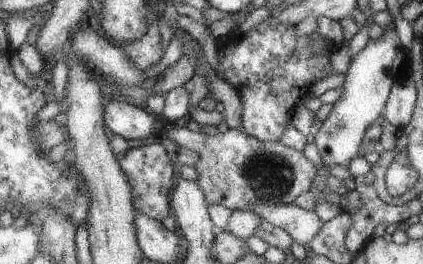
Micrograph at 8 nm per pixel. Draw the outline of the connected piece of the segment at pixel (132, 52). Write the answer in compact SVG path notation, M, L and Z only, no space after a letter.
M153 21L150 25L150 32L132 44L124 44L124 52L126 56L140 68L140 70L148 70L150 66L158 64L164 58L164 42L160 40L157 21Z

